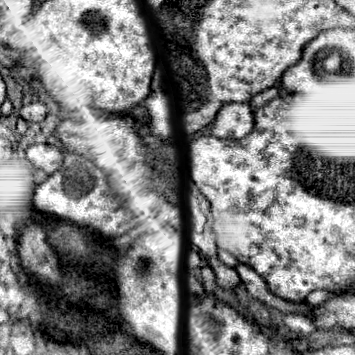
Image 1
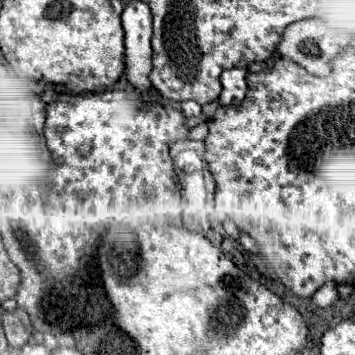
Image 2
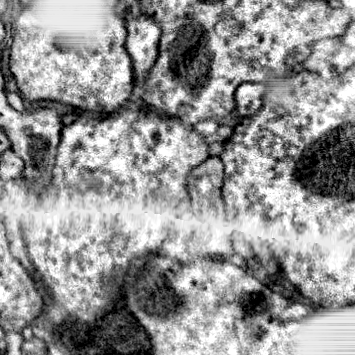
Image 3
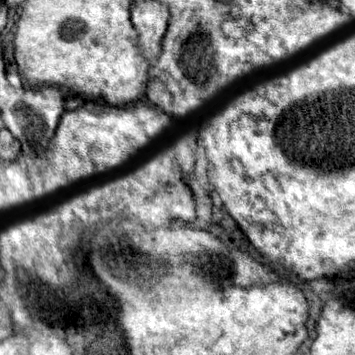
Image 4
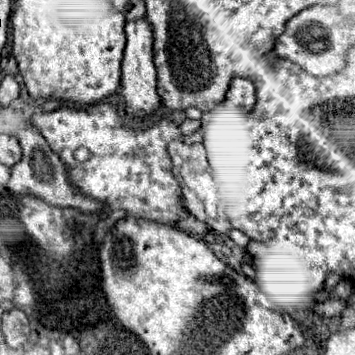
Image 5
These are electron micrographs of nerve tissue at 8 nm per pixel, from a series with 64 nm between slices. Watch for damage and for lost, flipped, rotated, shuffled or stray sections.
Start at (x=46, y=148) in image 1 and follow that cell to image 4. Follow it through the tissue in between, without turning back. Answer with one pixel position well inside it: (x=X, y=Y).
(x=7, y=146)

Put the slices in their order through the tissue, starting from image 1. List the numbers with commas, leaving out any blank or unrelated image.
1, 5, 2, 3, 4

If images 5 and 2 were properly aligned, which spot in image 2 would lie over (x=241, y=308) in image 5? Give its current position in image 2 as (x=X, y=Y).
(x=242, y=311)

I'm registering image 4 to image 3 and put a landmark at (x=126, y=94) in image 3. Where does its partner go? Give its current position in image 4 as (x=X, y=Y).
(x=131, y=90)

